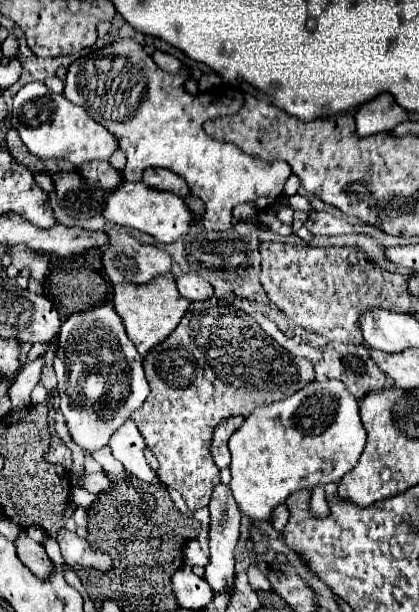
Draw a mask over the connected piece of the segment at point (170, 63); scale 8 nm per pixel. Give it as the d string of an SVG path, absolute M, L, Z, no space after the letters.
M159 50L153 52L153 60L157 62L157 66L159 66L161 70L167 70L167 72L173 72L173 74L179 74L181 68L183 68L183 64L181 64L175 56L165 54L165 52L159 52Z

